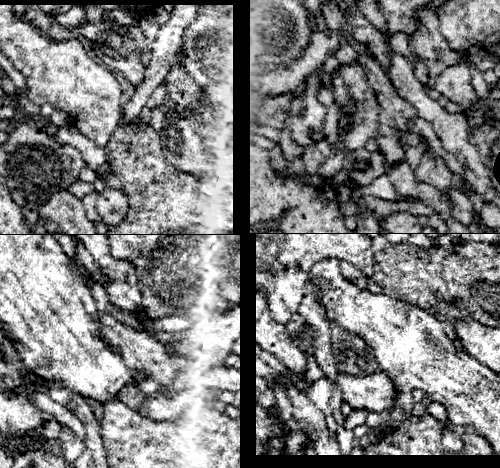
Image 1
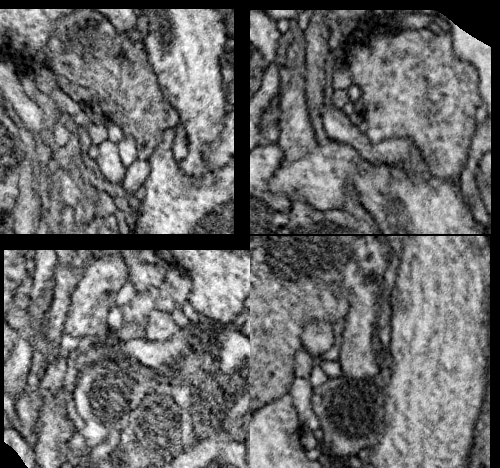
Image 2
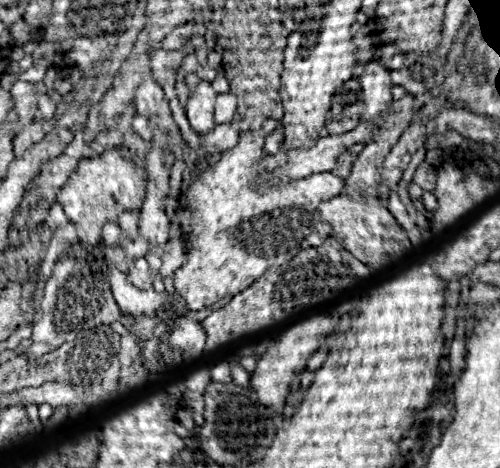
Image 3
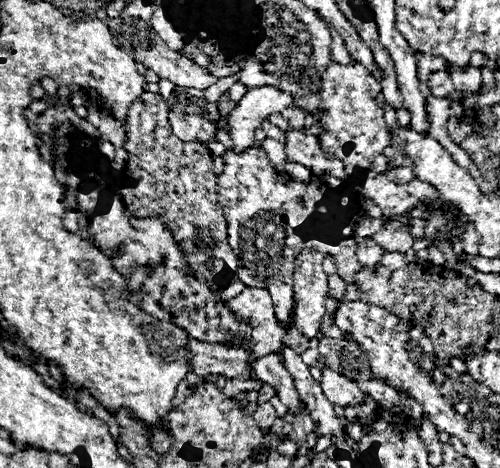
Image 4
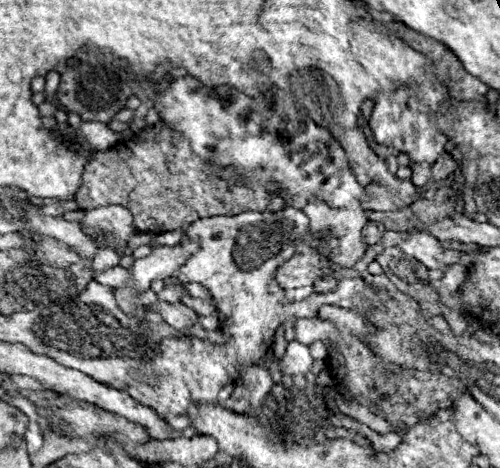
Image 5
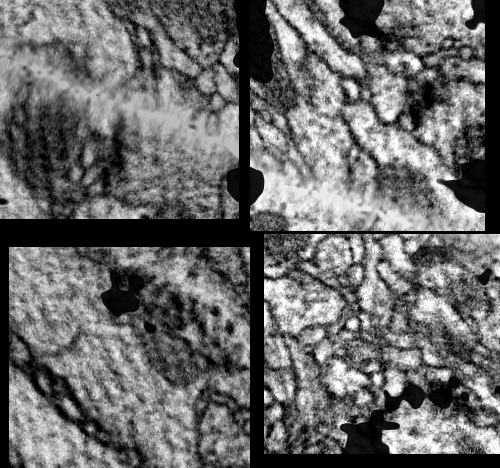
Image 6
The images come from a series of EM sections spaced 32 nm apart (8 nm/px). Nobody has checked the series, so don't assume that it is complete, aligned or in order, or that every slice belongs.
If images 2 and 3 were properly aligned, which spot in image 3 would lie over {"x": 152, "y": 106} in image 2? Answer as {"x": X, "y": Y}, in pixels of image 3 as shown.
{"x": 267, "y": 89}

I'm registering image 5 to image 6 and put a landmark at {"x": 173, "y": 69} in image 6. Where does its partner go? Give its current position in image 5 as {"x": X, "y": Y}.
{"x": 83, "y": 230}

